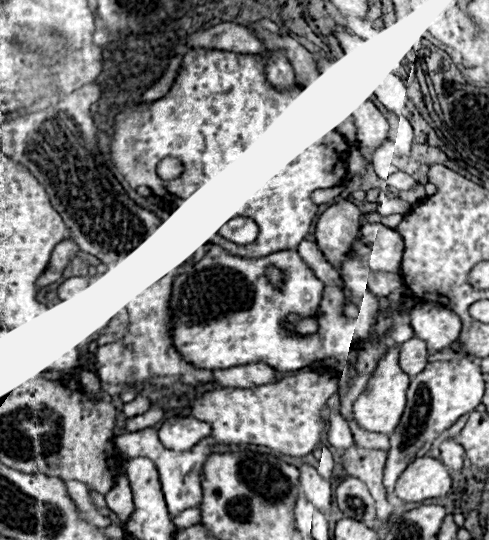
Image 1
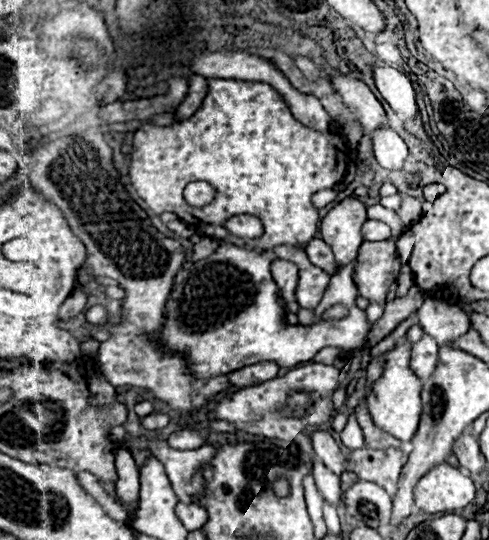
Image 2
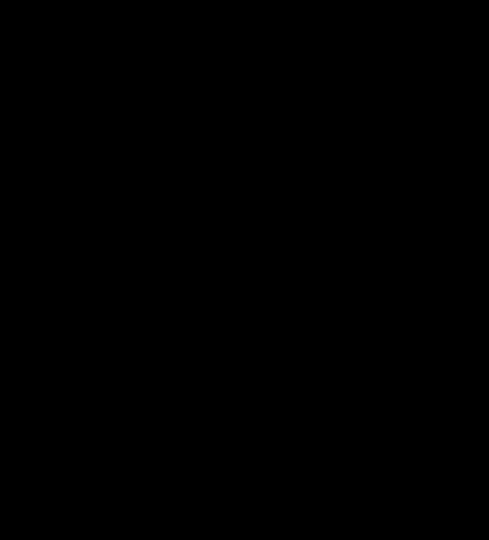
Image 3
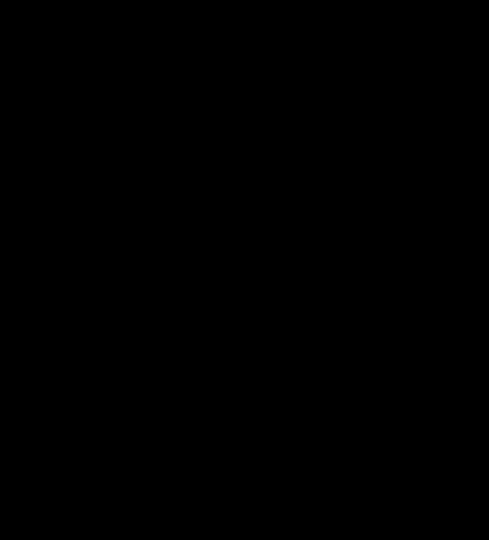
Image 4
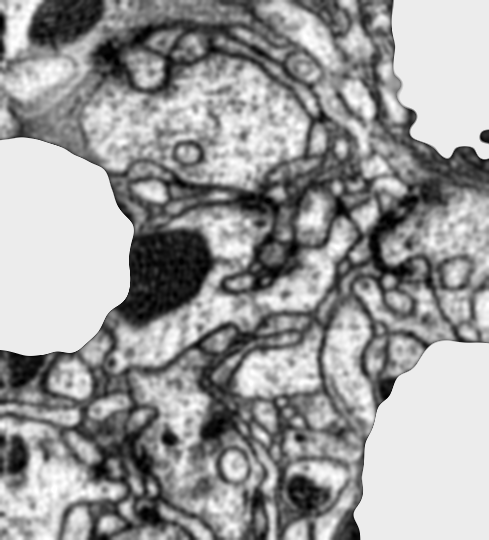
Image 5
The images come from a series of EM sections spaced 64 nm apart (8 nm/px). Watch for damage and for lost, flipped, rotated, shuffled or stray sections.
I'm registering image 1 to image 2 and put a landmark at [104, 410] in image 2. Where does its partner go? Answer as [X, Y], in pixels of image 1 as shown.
[98, 414]

